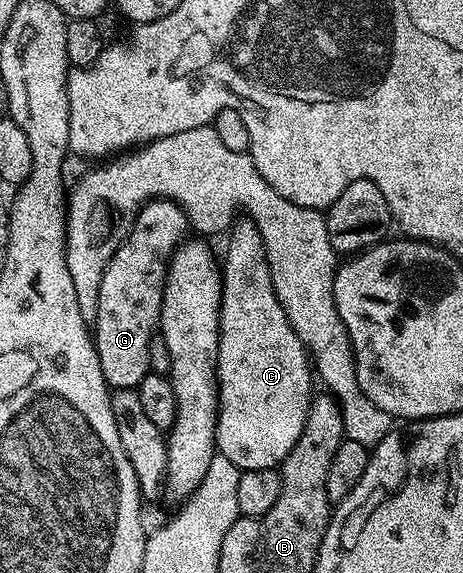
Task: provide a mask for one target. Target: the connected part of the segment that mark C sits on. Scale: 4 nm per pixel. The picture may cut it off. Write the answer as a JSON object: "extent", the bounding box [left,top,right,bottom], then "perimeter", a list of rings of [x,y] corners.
{"extent":[215,218,313,471],"perimeter":[[[250,218],[236,219],[229,229],[227,238],[227,261],[224,259],[221,264],[223,301],[219,311],[219,417],[215,431],[215,446],[218,455],[229,458],[229,462],[233,462],[242,471],[265,470],[266,468],[278,469],[282,465],[283,459],[289,454],[289,450],[293,450],[293,446],[297,446],[297,438],[301,438],[301,434],[305,430],[305,418],[309,414],[309,406],[313,399],[313,391],[311,392],[313,365],[307,349],[304,348],[301,338],[297,338],[297,334],[277,298],[275,279],[271,276],[269,262],[267,261],[267,247],[263,245],[263,239],[255,223]]]}

